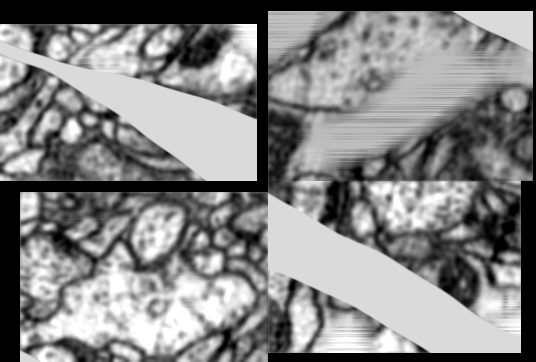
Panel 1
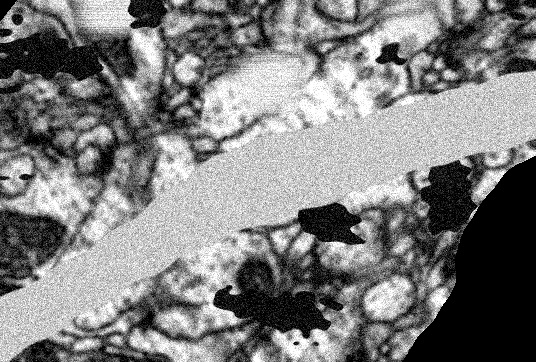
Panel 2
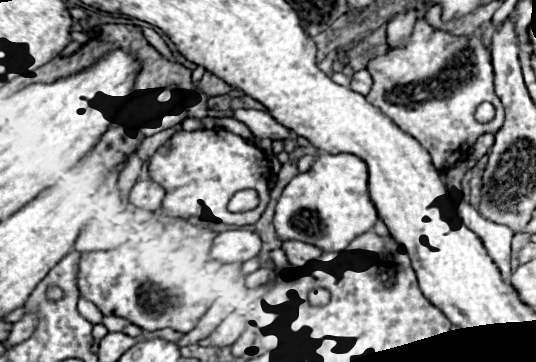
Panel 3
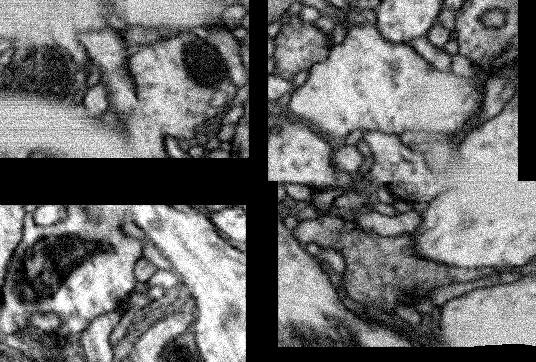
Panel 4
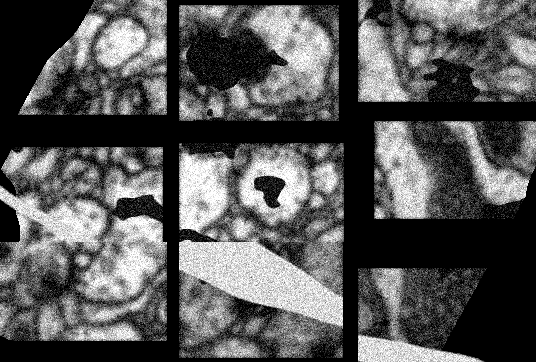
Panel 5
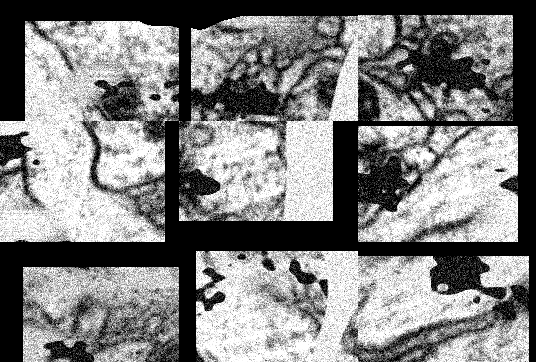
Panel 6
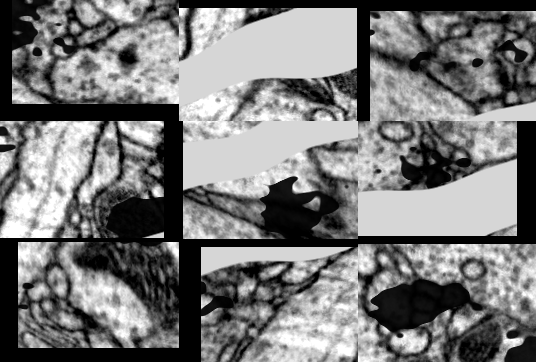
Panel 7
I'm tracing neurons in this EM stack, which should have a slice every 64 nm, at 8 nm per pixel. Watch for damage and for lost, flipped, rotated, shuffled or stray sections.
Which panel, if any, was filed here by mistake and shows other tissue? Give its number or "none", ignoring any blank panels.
none

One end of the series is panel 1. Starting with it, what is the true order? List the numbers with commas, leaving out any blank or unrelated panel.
1, 2, 5, 4, 7, 3, 6

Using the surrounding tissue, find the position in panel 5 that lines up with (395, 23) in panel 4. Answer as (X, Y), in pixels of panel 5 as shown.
(84, 220)

